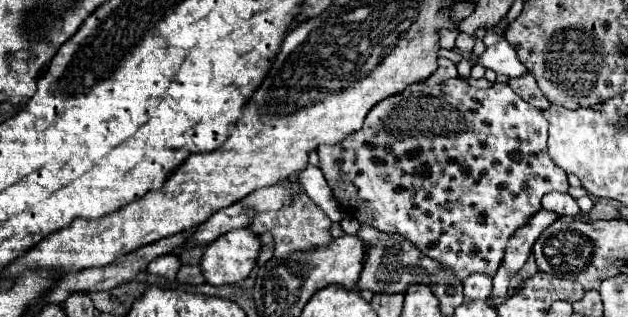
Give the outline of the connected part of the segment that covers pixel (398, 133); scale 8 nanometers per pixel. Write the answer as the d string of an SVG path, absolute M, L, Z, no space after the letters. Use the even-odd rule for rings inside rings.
M448 79L434 87L428 87L426 83L412 83L410 87L406 87L406 91L392 95L390 99L384 99L382 103L376 103L366 115L362 129L350 133L346 139L342 139L336 145L318 147L318 155L320 155L318 167L322 169L336 201L340 203L342 211L348 217L354 217L360 223L370 225L378 231L398 233L410 239L424 255L430 255L430 259L450 267L450 271L454 271L454 275L458 275L458 279L464 281L468 275L474 275L474 273L484 273L484 275L494 277L506 255L508 239L520 227L524 227L538 209L542 209L540 205L542 197L550 191L562 191L562 193L568 191L570 185L568 185L566 173L558 165L554 165L554 161L548 157L546 137L548 137L548 123L546 123L546 117L542 115L542 109L530 107L530 103L522 101L506 83L494 83L490 89L474 89L462 79ZM456 101L460 101L460 109L454 105Z

